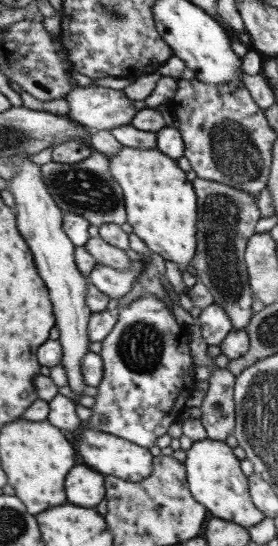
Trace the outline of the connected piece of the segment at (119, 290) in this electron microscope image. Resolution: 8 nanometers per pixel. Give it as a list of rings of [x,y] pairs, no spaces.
[[[132,260],[127,270],[119,270],[96,263],[87,279],[110,299],[121,298],[131,290],[139,274],[145,272],[146,265],[145,263],[135,263]]]

